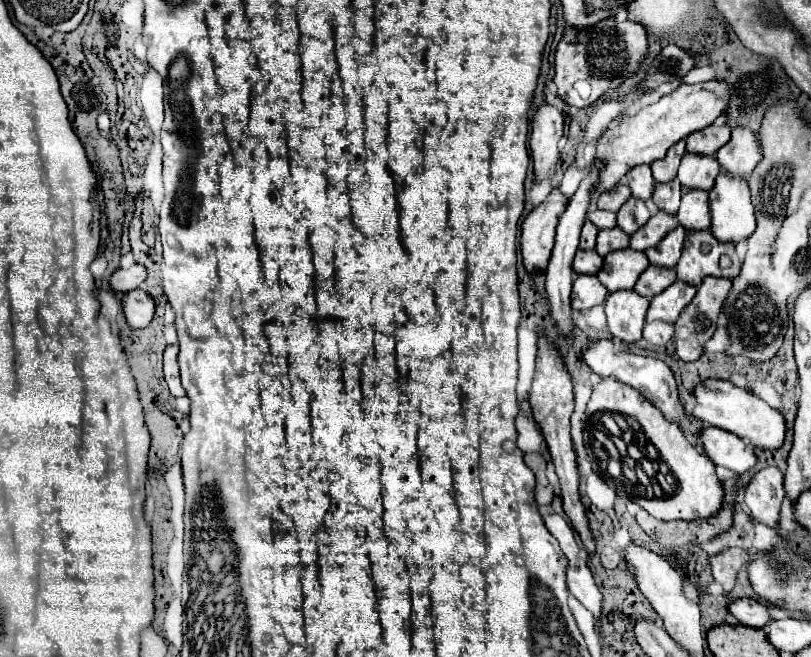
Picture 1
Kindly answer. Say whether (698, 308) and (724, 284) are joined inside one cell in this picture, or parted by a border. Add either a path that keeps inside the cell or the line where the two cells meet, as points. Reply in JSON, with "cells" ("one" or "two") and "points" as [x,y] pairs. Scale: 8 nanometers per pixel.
{"cells":"one","points":[[704,302]]}

